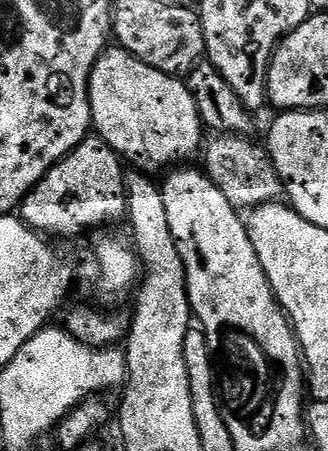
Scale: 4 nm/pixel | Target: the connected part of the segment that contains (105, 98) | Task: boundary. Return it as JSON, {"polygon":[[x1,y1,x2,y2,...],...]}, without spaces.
{"polygon":[[109,47,101,54,89,76,89,102,93,116,92,128,96,136,102,137,109,148,117,152,118,157,143,173,157,175,160,169,180,166,188,162,185,161,188,157,193,157,196,153,198,156,202,152,201,116,188,84,180,76,164,73,143,63,139,58,132,57,126,49]]}

